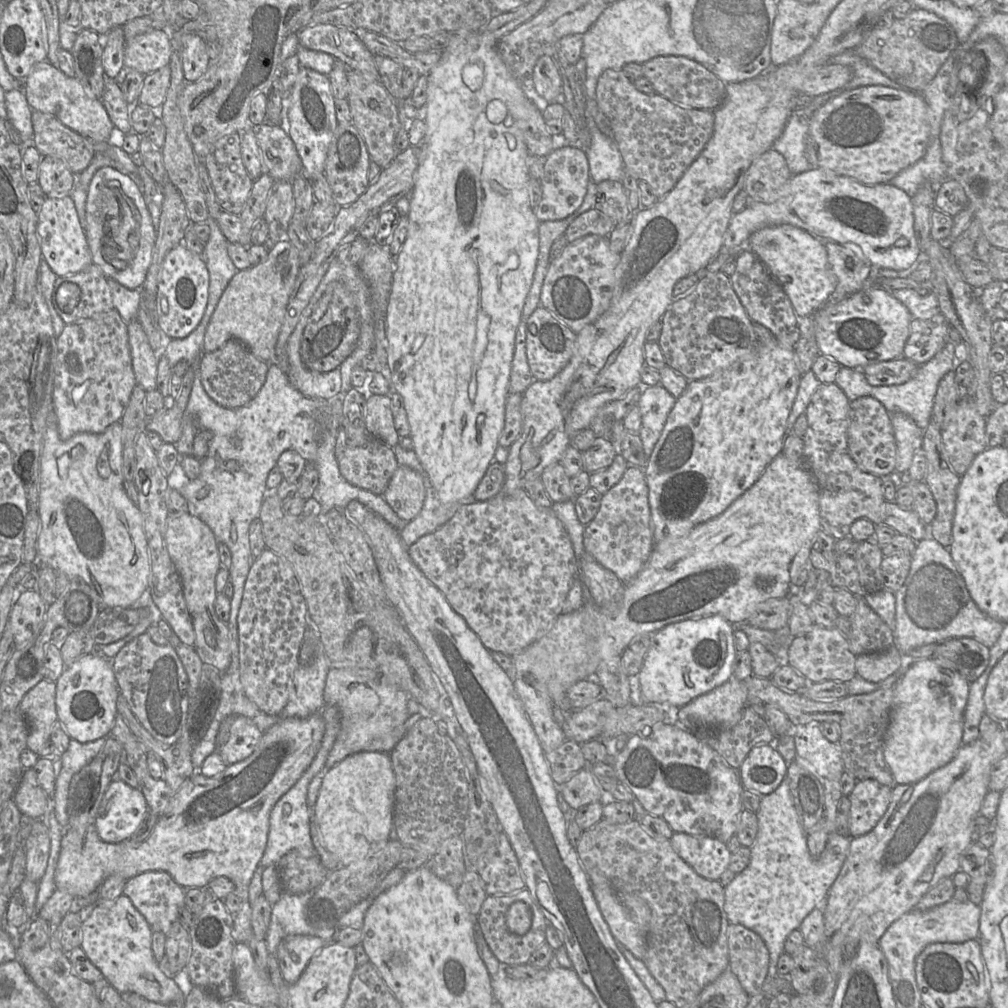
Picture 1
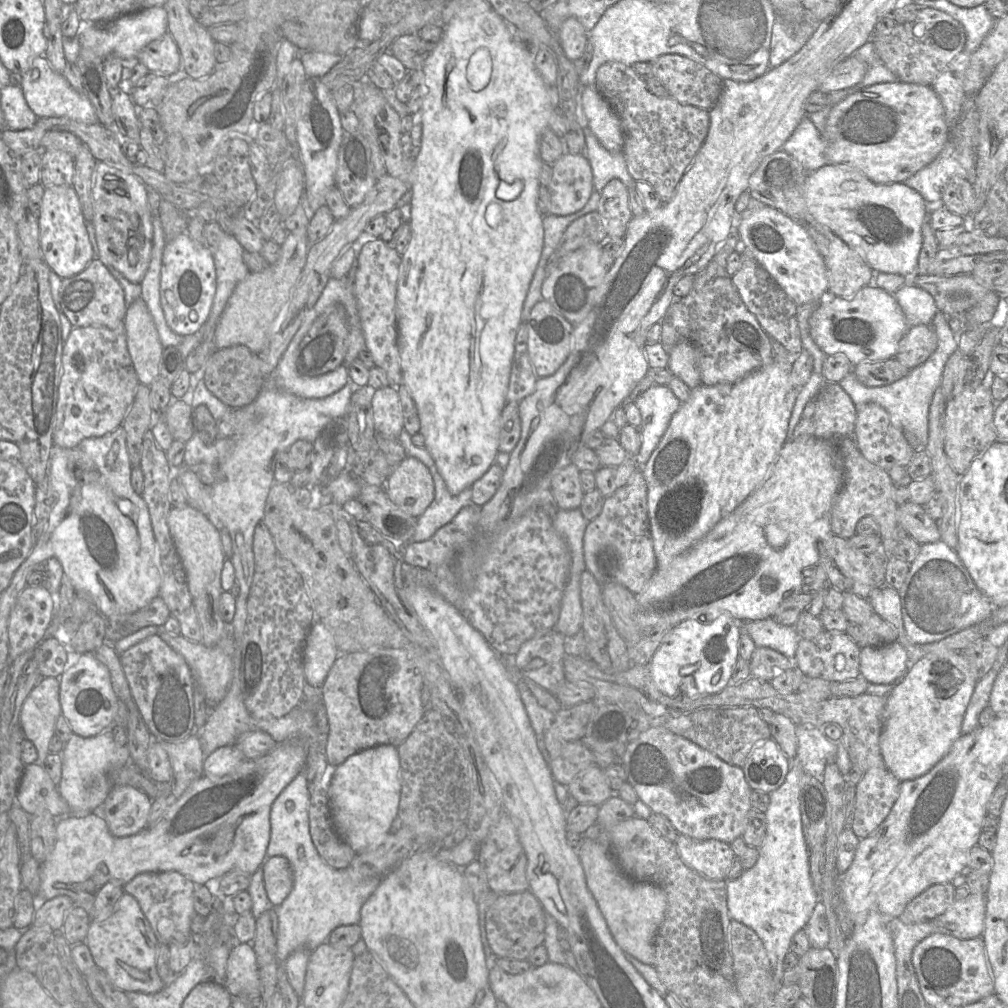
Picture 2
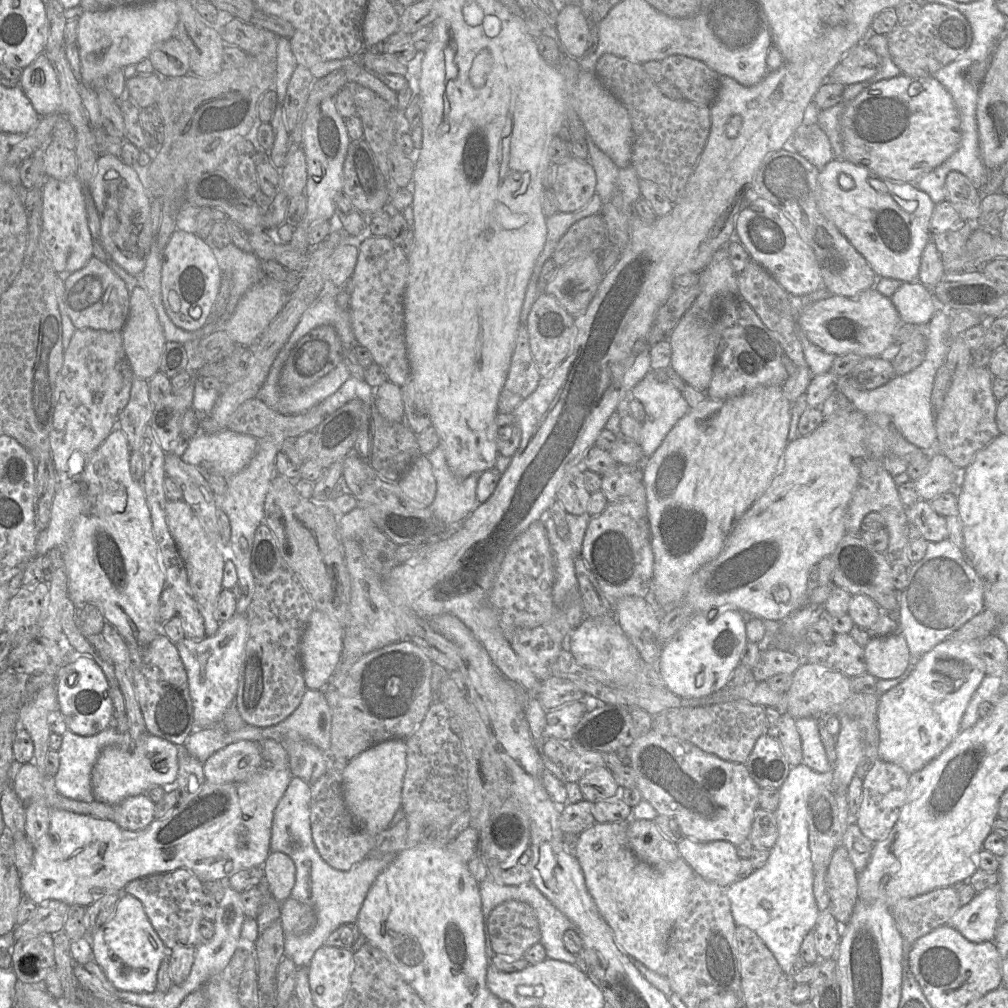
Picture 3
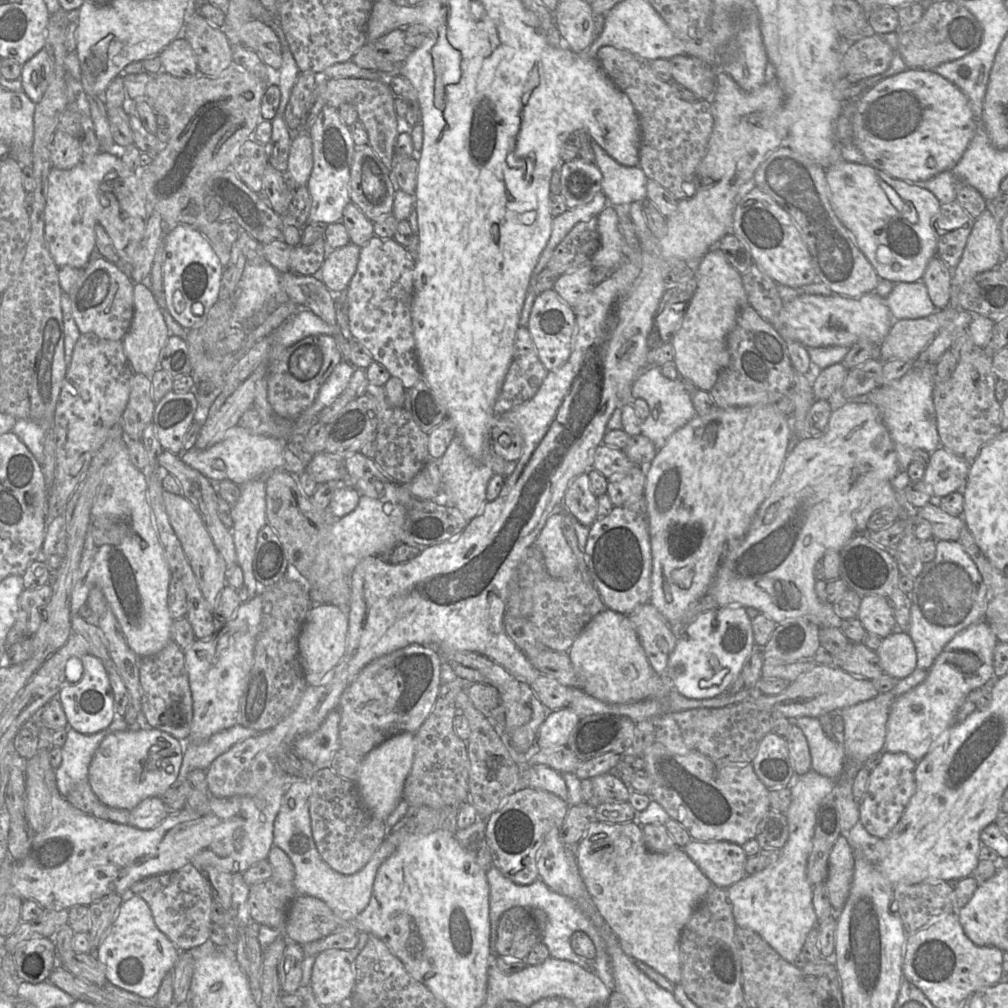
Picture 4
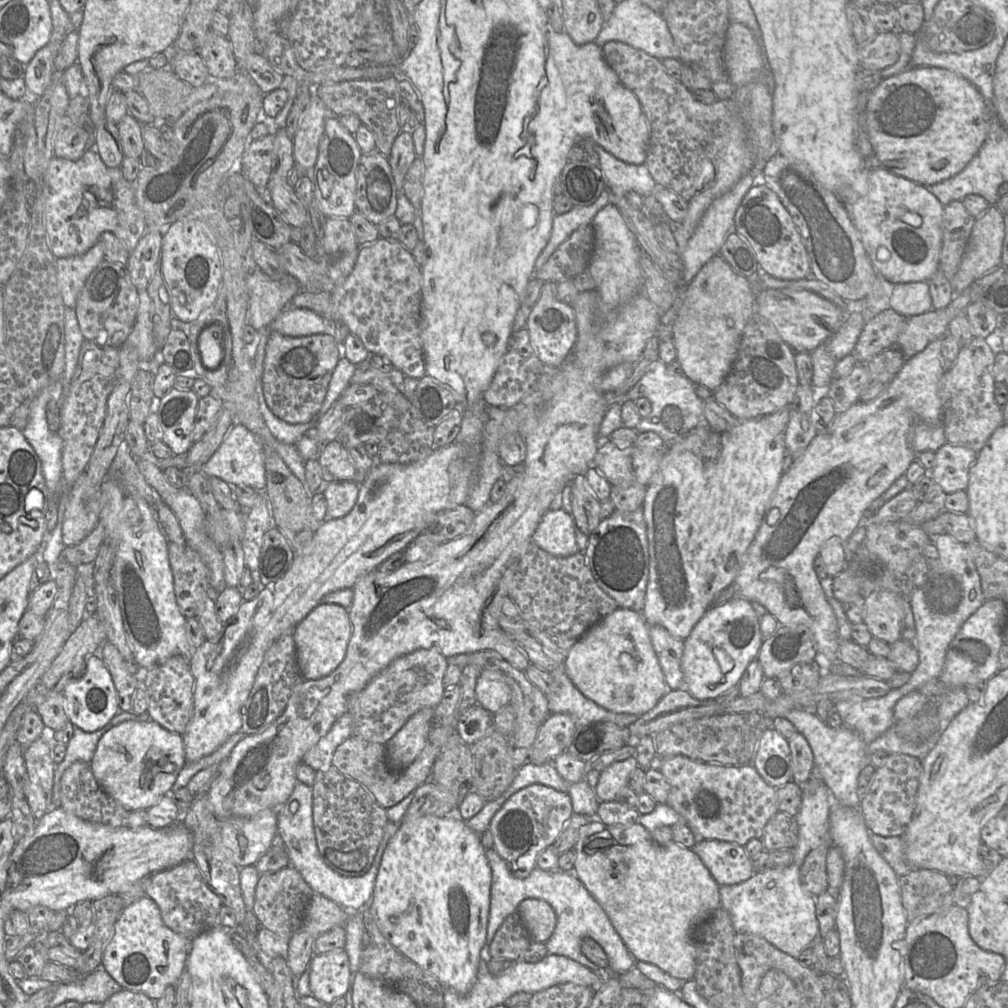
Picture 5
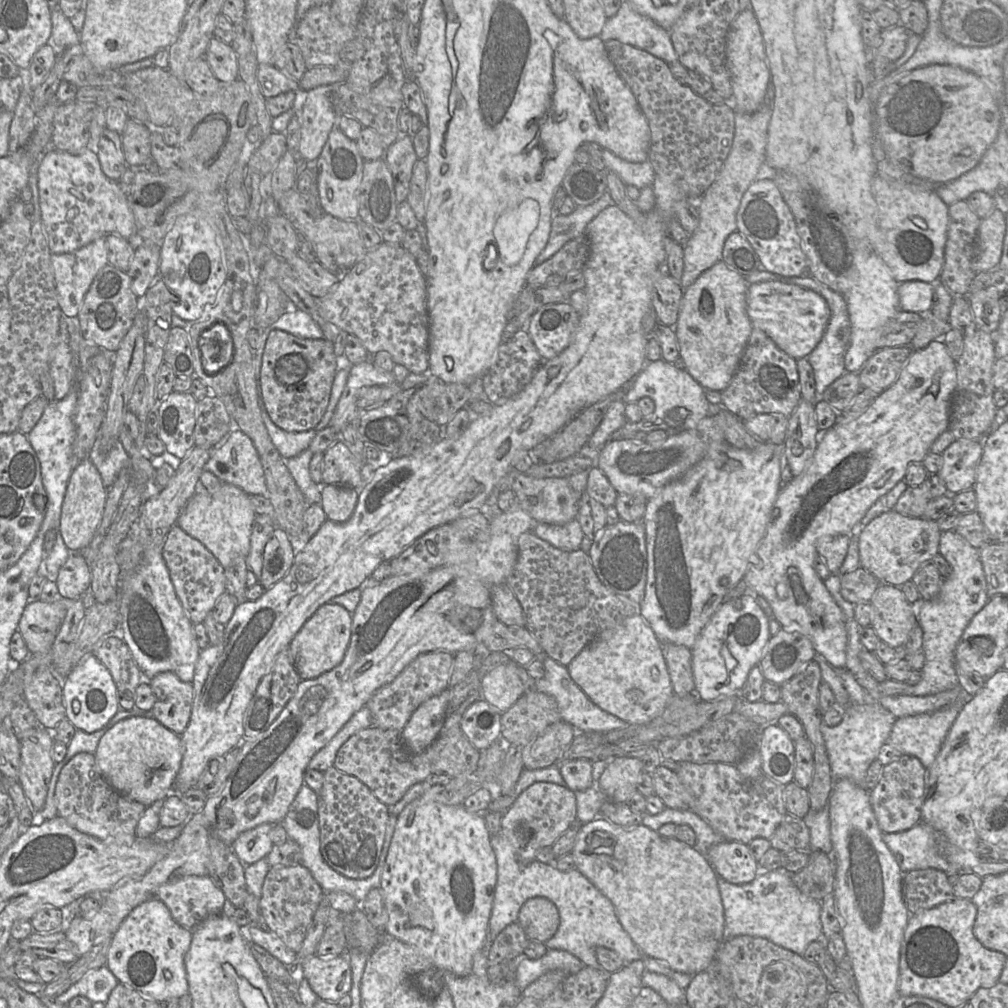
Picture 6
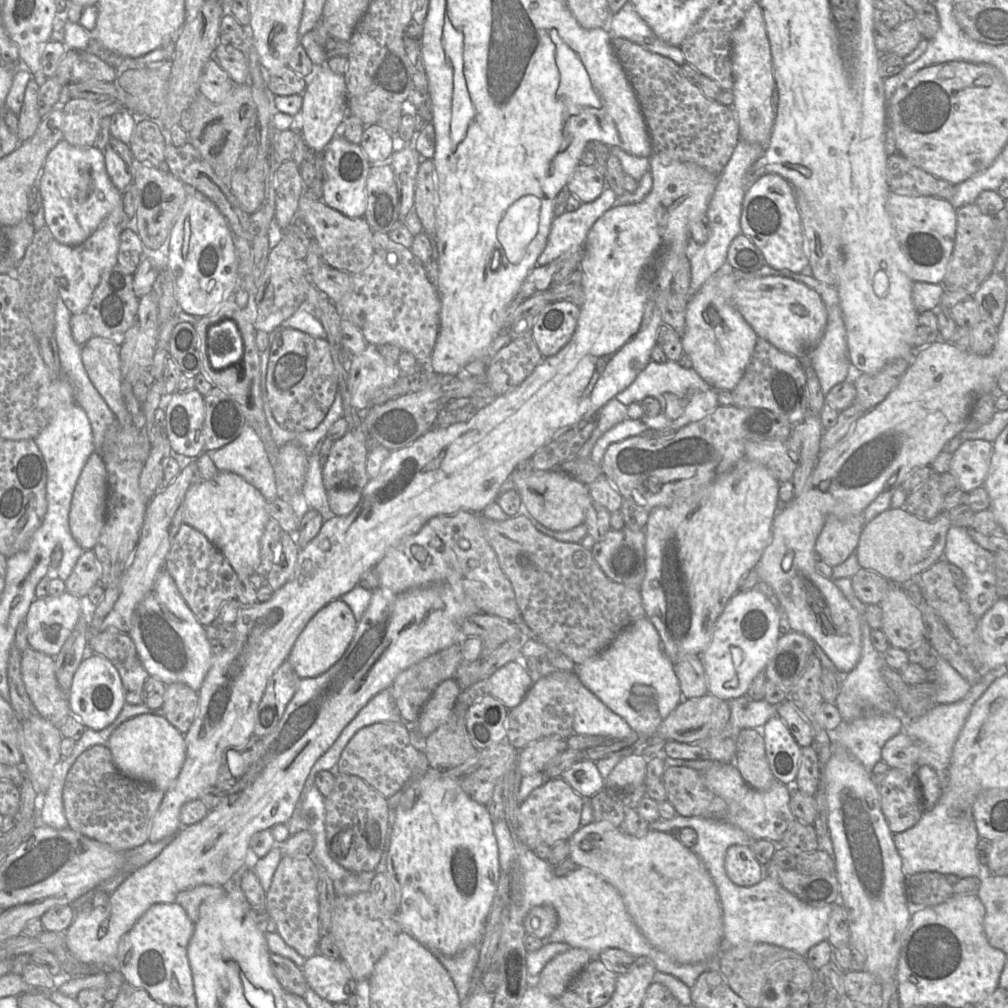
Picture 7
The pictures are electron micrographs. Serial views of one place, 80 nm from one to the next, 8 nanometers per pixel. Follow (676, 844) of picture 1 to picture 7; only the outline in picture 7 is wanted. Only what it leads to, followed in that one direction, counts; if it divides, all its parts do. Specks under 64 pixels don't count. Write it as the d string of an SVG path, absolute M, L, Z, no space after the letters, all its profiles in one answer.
M731 845L725 855L728 877L737 885L752 886L764 877L764 866L748 845Z

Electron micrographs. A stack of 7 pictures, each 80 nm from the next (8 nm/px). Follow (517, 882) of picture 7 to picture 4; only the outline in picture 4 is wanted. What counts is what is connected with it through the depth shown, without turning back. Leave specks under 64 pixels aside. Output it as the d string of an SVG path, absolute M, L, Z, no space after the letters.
M493 865L487 871L486 876L489 884L489 955L492 958L499 956L495 945L497 926L502 914L515 906L531 910L541 909L547 915L546 925L542 929L541 942L547 947L550 957L571 961L587 970L587 963L593 963L594 958L587 959L583 956L577 955L572 950L570 944L570 937L574 932L582 931L586 933L595 945L596 973L610 991L614 990L614 978L612 975L610 960L605 951L604 942L592 920L574 900L551 890L540 878L529 885L515 884Z

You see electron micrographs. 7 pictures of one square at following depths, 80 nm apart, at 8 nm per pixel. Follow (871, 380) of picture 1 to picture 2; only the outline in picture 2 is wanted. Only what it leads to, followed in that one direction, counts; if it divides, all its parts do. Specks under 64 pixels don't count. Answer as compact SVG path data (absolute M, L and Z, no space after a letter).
M897 359L864 361L853 367L858 381L867 387L886 386L903 378L909 373Z

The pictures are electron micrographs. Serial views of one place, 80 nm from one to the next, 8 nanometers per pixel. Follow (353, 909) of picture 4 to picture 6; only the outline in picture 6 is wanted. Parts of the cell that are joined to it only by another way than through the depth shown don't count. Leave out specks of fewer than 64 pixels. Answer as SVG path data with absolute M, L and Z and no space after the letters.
M305 783L301 786L299 792L291 803L289 810L281 821L284 829L287 832L288 839L293 840L299 844L302 851L301 864L303 864L312 874L314 879L322 887L324 894L332 891L345 892L352 897L354 897L359 903L363 902L369 891L373 888L379 888L381 885L381 875L385 865L385 855L387 847L390 846L395 827L397 824L397 816L389 815L388 821L386 823L385 838L383 847L381 850L381 855L379 863L373 872L367 878L363 879L353 879L348 878L339 872L332 869L323 859L320 851L320 828L319 828L319 816L318 816L318 794L311 789Z

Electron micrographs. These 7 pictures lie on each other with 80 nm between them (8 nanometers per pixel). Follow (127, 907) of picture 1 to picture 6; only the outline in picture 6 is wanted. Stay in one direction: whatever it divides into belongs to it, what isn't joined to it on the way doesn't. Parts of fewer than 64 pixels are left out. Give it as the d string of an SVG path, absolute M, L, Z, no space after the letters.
M150 898L132 909L114 933L106 965L119 982L157 1002L180 998L189 993L184 959L192 937L193 931L180 926L161 900Z

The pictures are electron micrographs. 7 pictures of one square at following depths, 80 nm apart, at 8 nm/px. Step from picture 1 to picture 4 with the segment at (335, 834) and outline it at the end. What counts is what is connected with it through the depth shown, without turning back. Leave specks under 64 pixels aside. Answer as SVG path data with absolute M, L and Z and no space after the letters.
M402 732L368 752L361 760L356 785L361 802L375 818L385 821L403 800L405 780L415 754L415 733Z

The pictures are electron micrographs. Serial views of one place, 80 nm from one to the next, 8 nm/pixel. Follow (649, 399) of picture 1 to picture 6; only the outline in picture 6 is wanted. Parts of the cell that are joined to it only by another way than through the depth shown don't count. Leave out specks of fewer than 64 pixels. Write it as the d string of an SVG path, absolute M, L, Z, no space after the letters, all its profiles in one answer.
M663 359L647 362L643 370L632 381L631 388L621 401L625 404L637 403L641 398L649 397L655 403L655 410L649 416L643 416L639 422L627 421L615 431L610 440L623 440L626 435L643 431L646 433L662 429L669 436L694 428L704 417L711 414L711 404L707 401L704 388L686 371L676 368L673 363Z

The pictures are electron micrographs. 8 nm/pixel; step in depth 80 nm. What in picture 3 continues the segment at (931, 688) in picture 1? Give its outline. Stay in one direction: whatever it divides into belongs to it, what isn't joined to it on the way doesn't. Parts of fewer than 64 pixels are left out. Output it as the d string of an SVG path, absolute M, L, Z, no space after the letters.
M945 639L925 653L908 679L884 694L879 694L877 719L880 758L901 766L908 774L925 767L939 756L961 731L963 714L985 676L985 666L980 658L980 641L957 642Z

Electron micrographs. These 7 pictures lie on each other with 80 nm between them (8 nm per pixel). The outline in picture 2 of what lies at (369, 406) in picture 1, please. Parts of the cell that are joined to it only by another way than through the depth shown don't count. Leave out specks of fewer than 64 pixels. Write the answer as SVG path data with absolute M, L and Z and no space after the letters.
M391 385L377 390L371 405L375 432L389 439L399 439L404 428L398 390Z

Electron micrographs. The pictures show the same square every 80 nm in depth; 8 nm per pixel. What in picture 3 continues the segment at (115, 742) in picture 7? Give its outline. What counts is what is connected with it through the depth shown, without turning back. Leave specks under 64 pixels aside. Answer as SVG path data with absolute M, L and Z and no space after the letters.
M145 734L134 742L132 751L107 746L99 753L92 769L92 790L96 800L116 805L129 796L145 793L151 787L162 787L176 780L179 755L176 744L152 734Z

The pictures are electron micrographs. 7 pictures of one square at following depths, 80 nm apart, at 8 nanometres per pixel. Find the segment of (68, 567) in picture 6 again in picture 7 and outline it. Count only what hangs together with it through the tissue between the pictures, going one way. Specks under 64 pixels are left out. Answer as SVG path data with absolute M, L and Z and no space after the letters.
M92 549L84 551L78 558L71 574L64 581L66 591L81 598L99 583L102 567Z

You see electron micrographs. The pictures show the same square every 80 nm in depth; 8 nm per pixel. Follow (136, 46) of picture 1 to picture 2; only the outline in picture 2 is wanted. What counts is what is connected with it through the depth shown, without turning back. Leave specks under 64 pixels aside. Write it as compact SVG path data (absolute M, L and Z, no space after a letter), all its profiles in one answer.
M169 33L149 43L137 55L137 61L144 64L150 73L169 77L181 69L181 54Z

